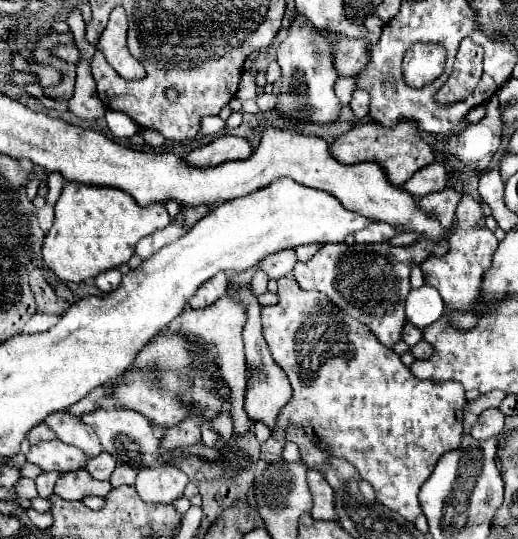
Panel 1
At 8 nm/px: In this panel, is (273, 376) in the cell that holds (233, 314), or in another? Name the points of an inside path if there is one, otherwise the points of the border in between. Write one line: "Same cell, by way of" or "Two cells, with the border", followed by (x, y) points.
Two cells, with the border (234, 294), (239, 301), (245, 304), (245, 309), (247, 309), (247, 323), (245, 323), (243, 329), (248, 375), (244, 408), (254, 422)

